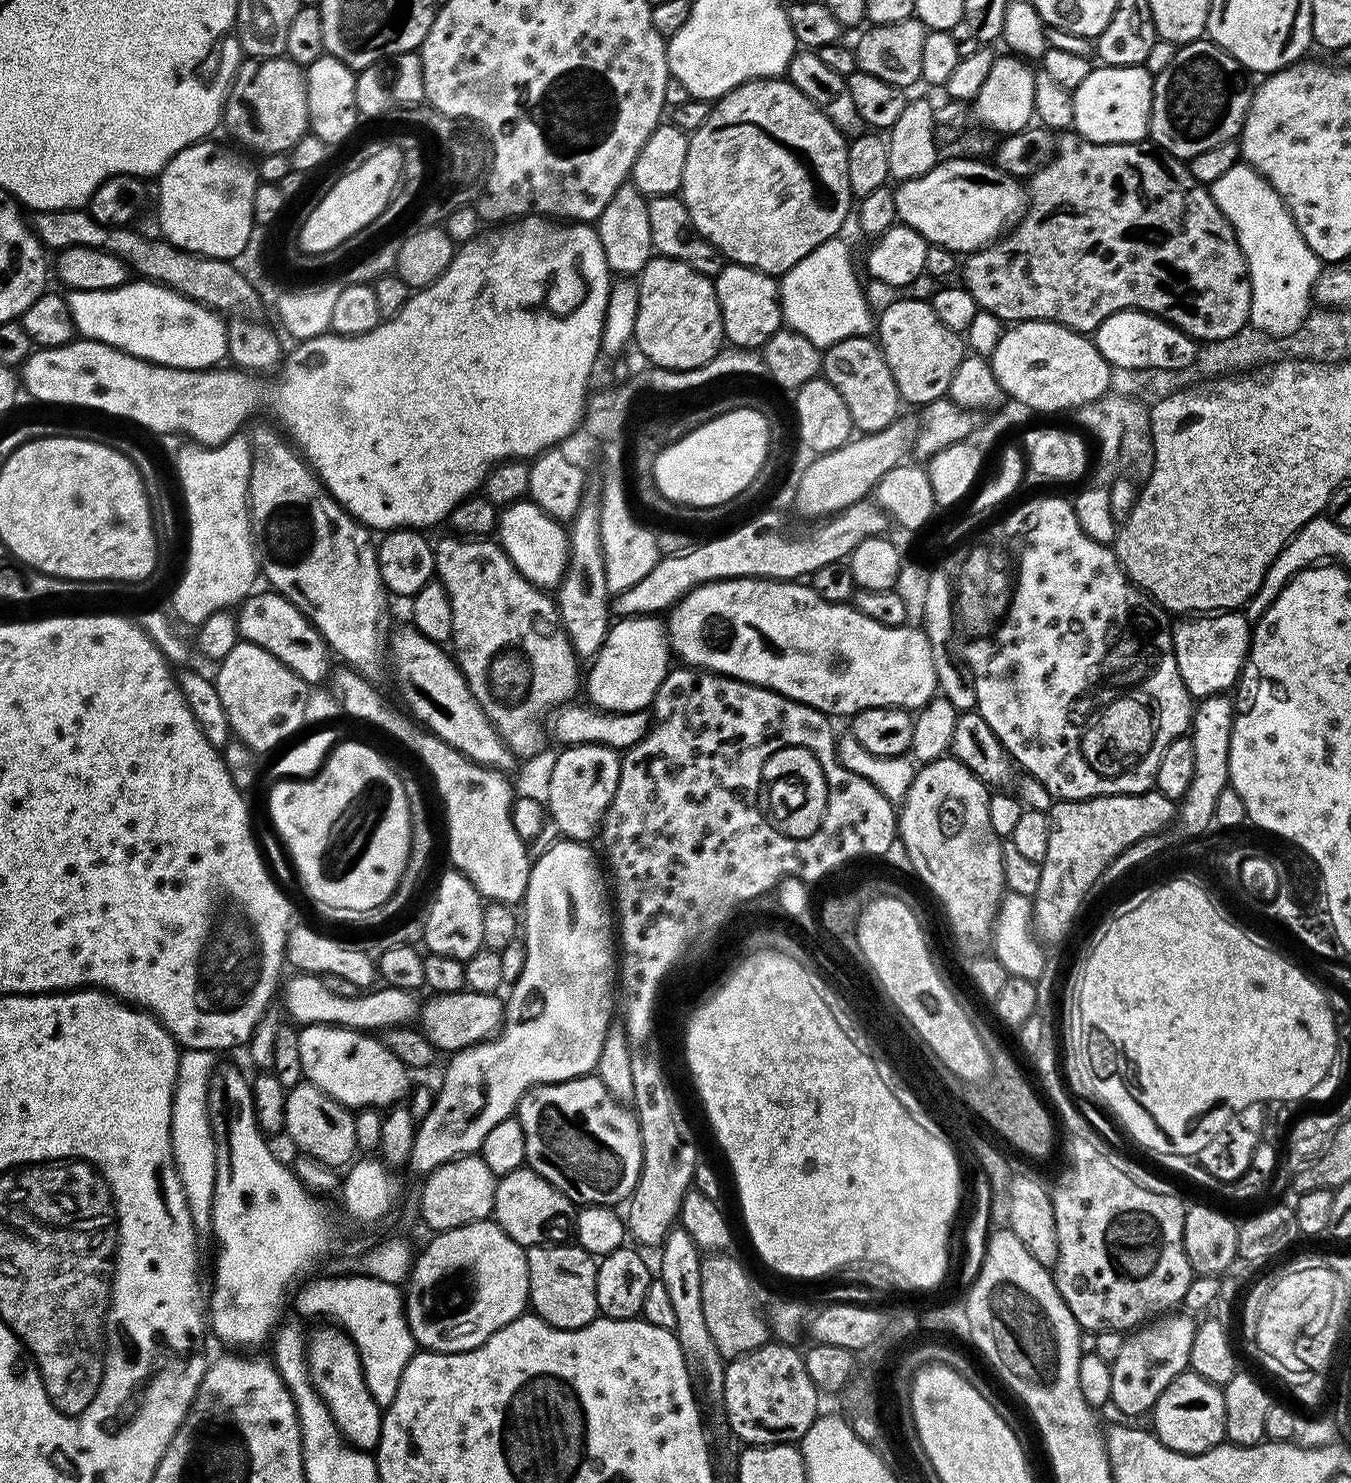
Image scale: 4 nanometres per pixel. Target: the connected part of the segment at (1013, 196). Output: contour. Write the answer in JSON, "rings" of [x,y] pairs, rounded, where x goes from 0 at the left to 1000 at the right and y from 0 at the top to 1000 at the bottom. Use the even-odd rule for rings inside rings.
{"rings":[[[725,107],[717,107],[719,108],[697,107],[685,117],[670,121],[662,127],[664,149],[670,154],[677,154],[688,165],[708,171],[719,171],[731,167],[757,146],[762,138],[759,125],[753,119],[742,115],[736,110],[728,111]]]}

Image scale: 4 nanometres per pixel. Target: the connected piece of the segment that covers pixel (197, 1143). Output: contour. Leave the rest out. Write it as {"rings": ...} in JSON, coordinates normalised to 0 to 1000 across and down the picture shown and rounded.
{"rings":[[[140,707],[134,709],[132,716],[132,727],[130,737],[127,741],[127,780],[130,782],[130,789],[133,791],[133,796],[139,808],[139,815],[145,824],[153,823],[157,819],[157,808],[160,799],[160,766],[157,764],[157,754],[154,748],[154,730],[161,719],[161,713],[152,708]]]}

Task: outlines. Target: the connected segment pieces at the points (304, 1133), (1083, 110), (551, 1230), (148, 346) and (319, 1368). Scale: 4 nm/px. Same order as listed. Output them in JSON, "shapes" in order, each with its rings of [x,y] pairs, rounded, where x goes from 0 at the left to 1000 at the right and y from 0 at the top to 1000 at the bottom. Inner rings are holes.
{"shapes":[[[[227,730],[218,731],[212,737],[210,763],[222,773],[221,776],[226,780],[232,780],[242,788],[252,789],[260,786],[265,777],[263,752],[244,740],[244,738]]],[[[811,45],[793,62],[795,80],[793,86],[802,94],[813,97],[843,97],[850,91],[850,81],[853,79],[853,49],[849,45]]],[[[389,786],[368,795],[364,820],[372,831],[389,843],[417,837],[420,834],[417,833],[424,830],[427,817],[427,813],[419,805],[404,797],[395,788]]],[[[118,193],[115,196],[115,205],[107,205],[104,200],[51,196],[49,202],[56,223],[61,229],[81,232],[103,243],[120,245],[122,248],[161,247],[169,239],[169,223],[164,211],[140,200],[134,200],[128,194]]],[[[240,894],[230,899],[228,904],[228,923],[231,935],[240,944],[247,956],[252,968],[264,978],[278,978],[281,974],[283,950],[274,940],[269,931],[269,924],[265,910],[261,908],[258,899],[249,894]]]]}

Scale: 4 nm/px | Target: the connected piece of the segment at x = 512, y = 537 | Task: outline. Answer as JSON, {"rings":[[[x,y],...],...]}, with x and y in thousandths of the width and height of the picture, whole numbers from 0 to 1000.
{"rings":[[[389,336],[375,341],[369,346],[369,357],[370,369],[391,392],[403,398],[411,397],[415,394],[420,384],[421,376],[421,359],[415,351],[406,348],[393,336]]]}

